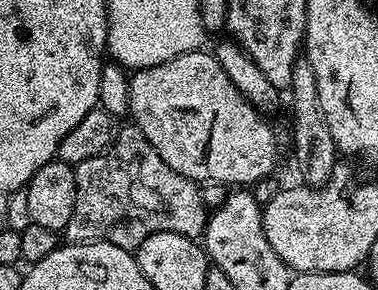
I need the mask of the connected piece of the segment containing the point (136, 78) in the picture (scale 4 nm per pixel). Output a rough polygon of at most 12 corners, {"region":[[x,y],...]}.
{"region":[[210,51],[130,77],[177,174],[254,186],[279,140]]}

